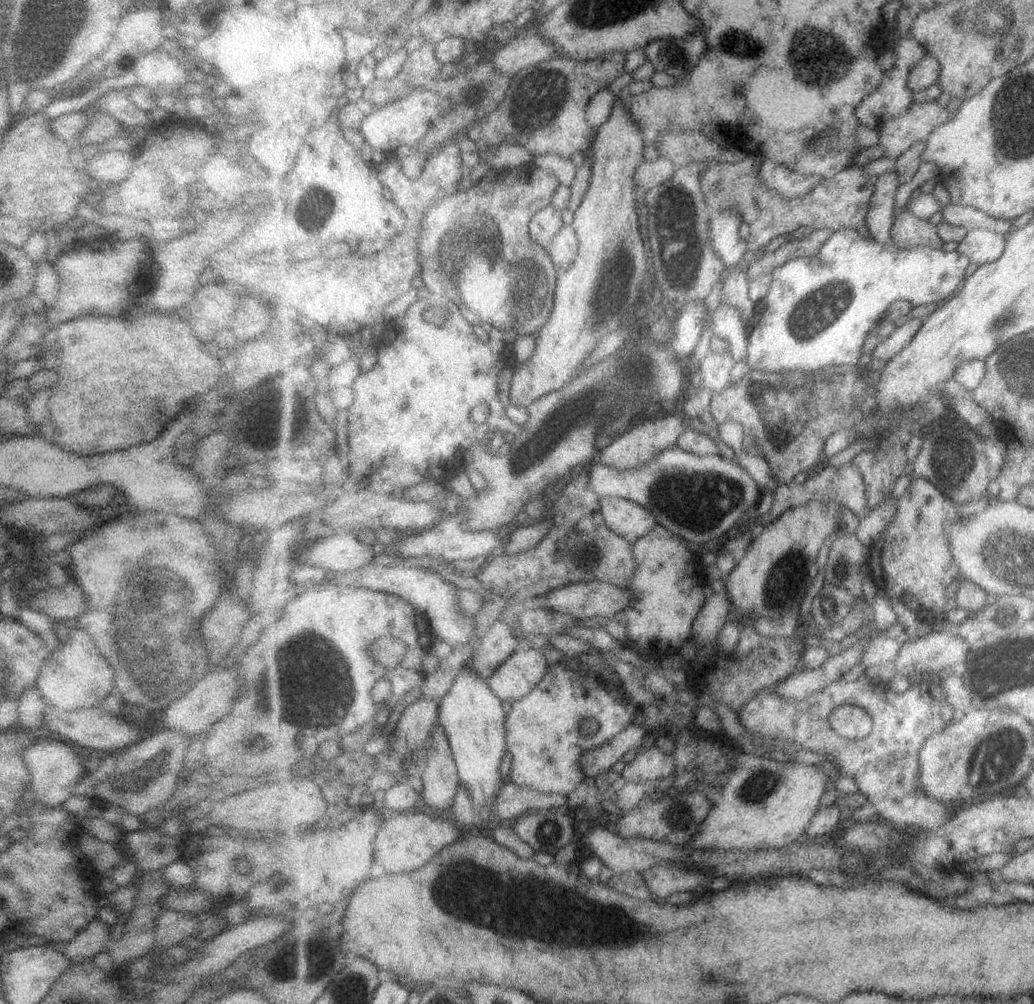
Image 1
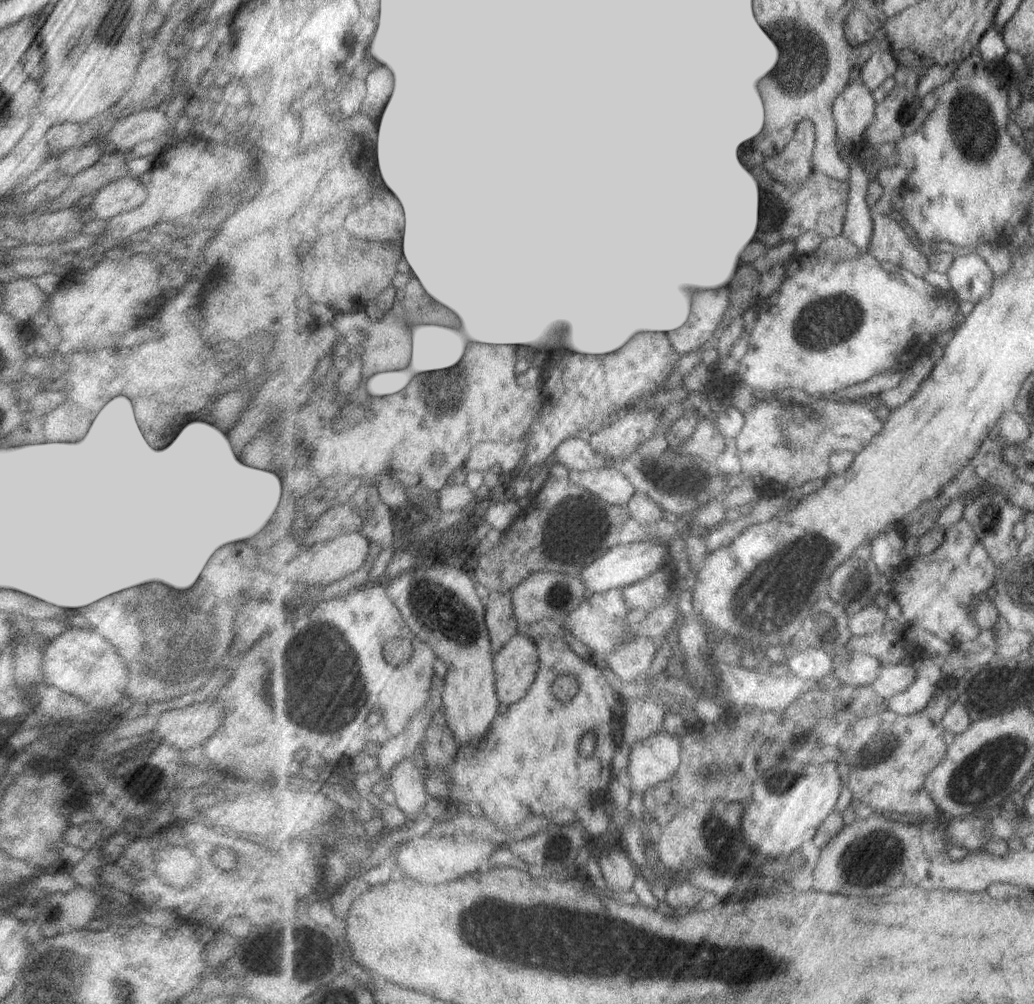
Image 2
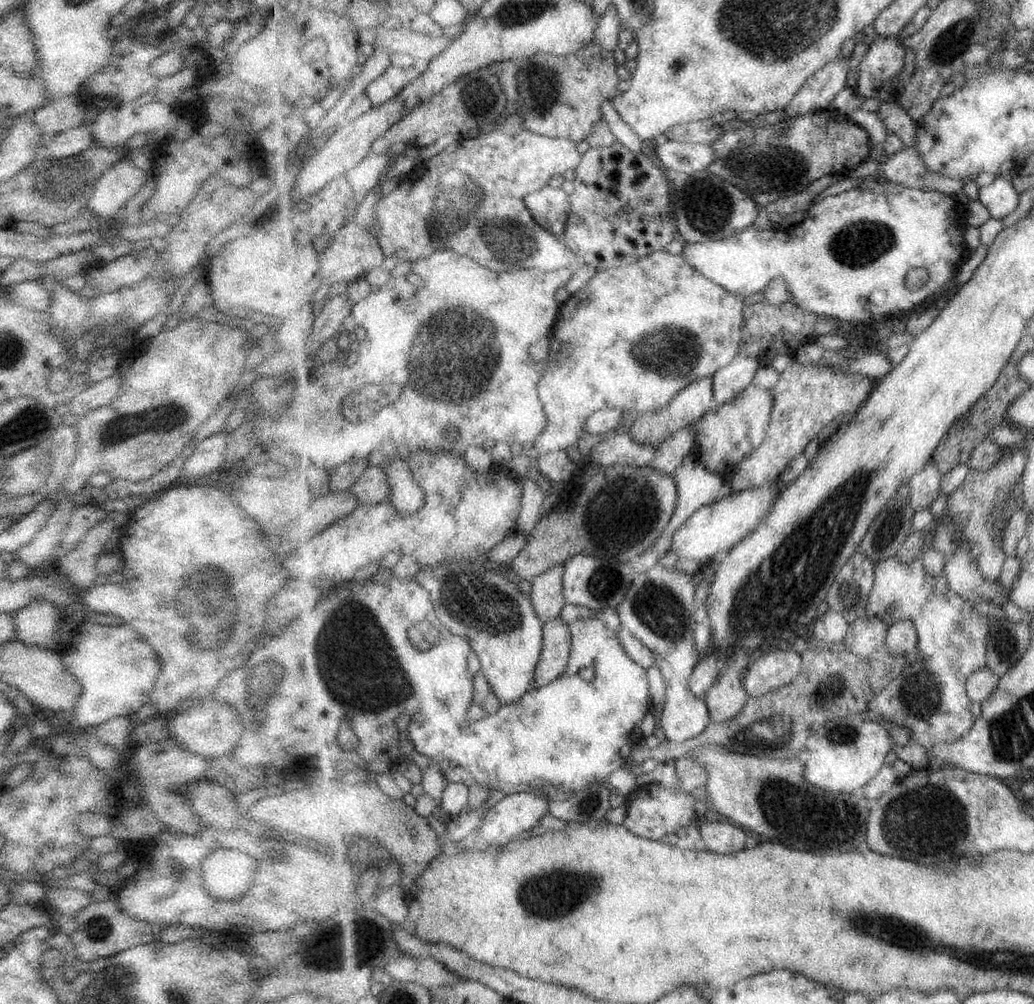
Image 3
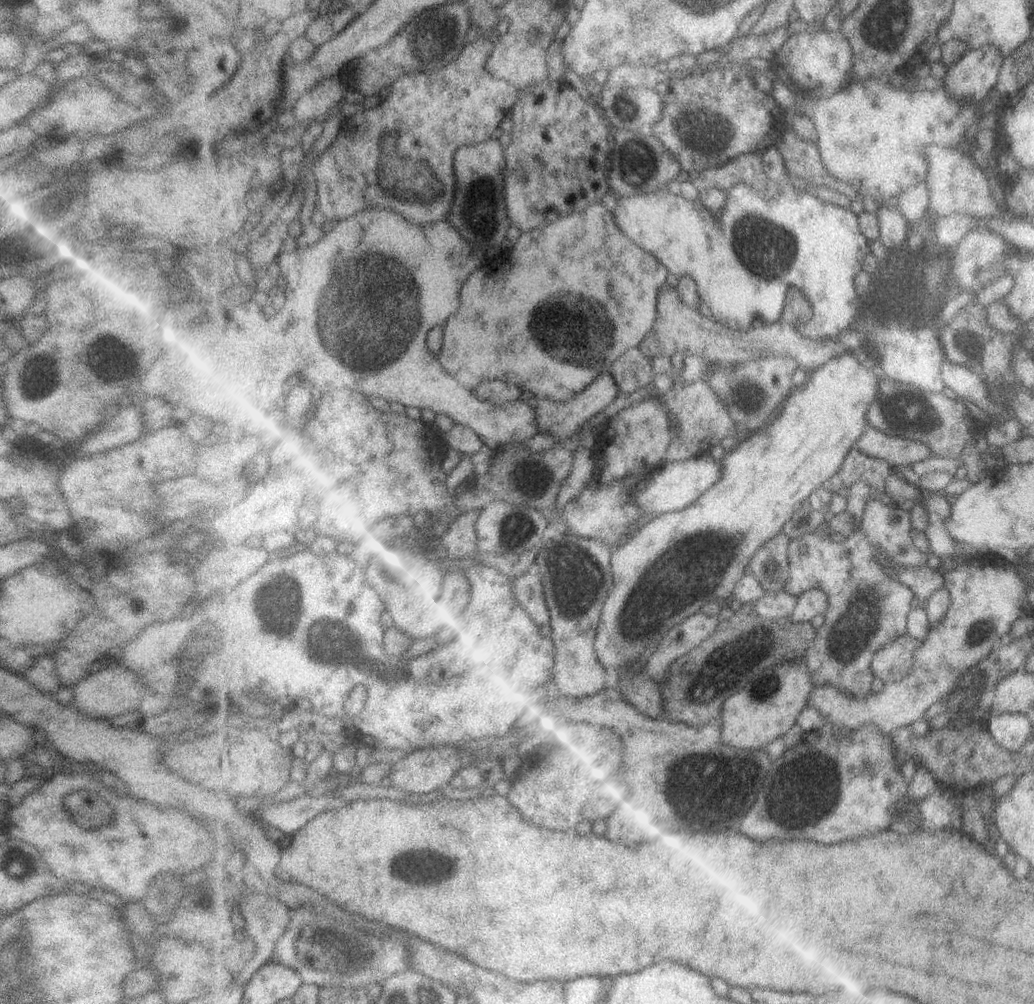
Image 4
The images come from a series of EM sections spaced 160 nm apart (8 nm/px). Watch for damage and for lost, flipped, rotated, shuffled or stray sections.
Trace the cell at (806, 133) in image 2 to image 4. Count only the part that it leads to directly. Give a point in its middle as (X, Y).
(777, 15)

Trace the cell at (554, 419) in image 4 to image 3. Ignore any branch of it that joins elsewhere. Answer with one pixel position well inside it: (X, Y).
(692, 404)

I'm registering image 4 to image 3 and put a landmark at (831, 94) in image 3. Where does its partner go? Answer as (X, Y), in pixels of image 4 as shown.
(750, 63)

